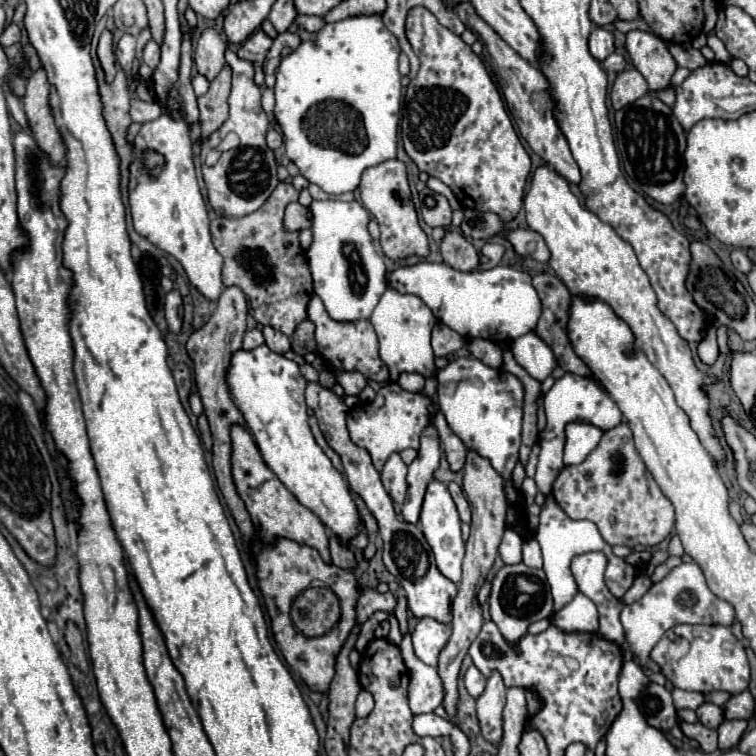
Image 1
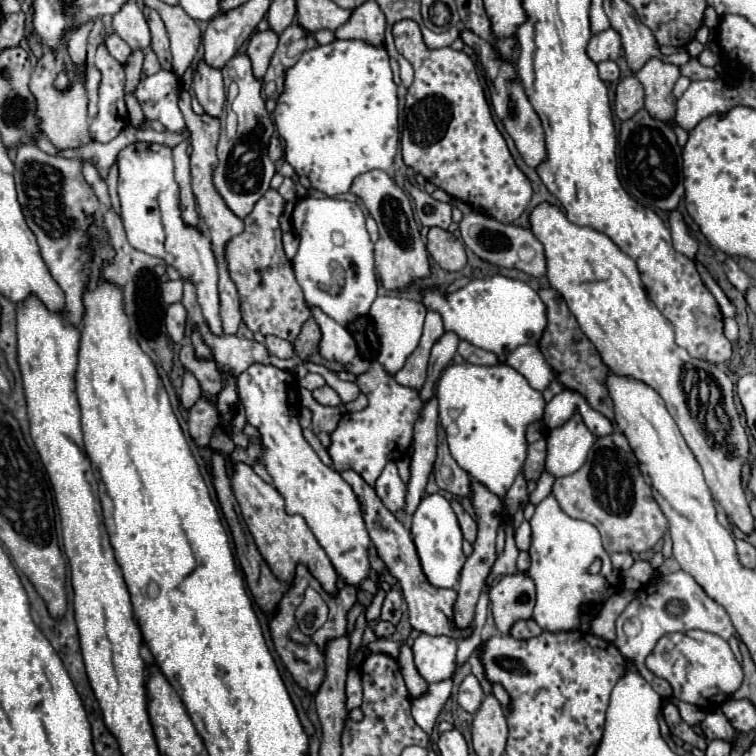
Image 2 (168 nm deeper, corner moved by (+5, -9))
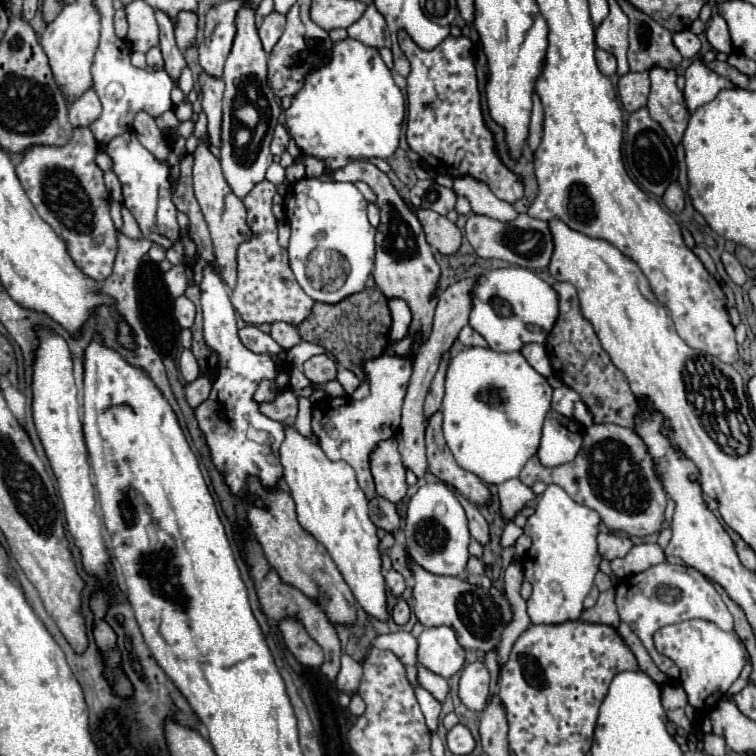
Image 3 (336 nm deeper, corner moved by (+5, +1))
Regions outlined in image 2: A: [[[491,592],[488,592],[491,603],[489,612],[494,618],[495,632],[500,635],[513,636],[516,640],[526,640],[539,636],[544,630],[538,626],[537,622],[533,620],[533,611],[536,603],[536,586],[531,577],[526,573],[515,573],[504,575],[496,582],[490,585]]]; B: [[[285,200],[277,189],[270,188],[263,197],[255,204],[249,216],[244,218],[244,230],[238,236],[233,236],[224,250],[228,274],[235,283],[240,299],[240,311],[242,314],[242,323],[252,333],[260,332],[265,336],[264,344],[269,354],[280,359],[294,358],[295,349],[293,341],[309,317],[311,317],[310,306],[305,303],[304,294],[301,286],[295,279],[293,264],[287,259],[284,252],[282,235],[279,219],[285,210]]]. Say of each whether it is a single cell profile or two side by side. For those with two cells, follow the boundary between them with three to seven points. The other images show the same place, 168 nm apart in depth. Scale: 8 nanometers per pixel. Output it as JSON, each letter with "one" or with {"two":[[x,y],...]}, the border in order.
{"A":{"two":[[532,619],[518,620],[509,629],[510,634]]},"B":{"two":[[265,336],[268,334],[276,335],[292,342]]}}

